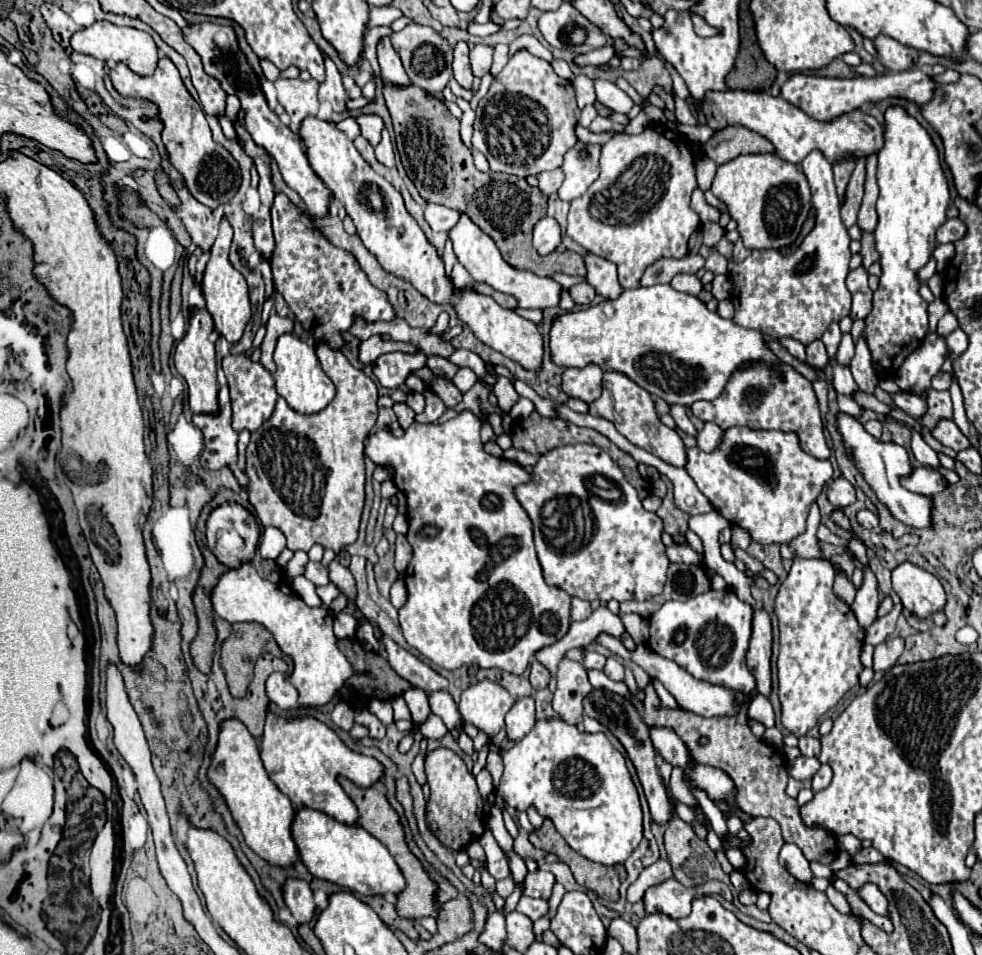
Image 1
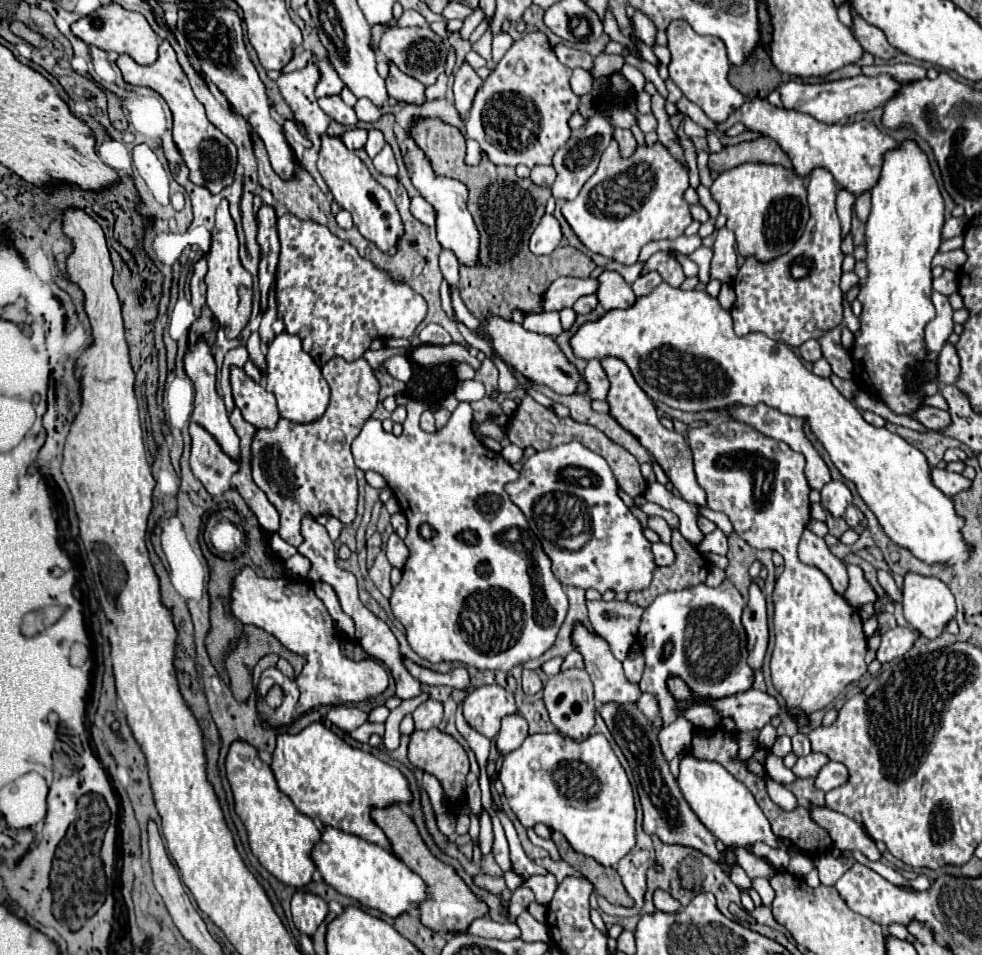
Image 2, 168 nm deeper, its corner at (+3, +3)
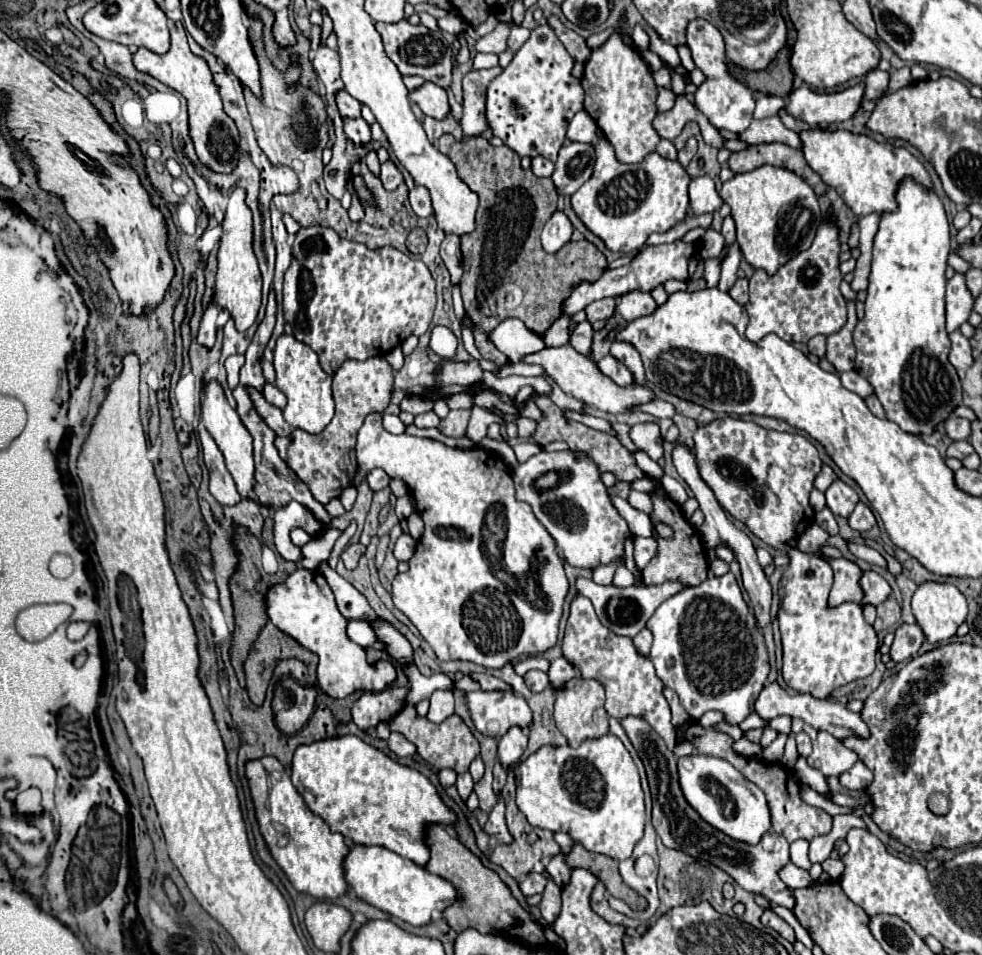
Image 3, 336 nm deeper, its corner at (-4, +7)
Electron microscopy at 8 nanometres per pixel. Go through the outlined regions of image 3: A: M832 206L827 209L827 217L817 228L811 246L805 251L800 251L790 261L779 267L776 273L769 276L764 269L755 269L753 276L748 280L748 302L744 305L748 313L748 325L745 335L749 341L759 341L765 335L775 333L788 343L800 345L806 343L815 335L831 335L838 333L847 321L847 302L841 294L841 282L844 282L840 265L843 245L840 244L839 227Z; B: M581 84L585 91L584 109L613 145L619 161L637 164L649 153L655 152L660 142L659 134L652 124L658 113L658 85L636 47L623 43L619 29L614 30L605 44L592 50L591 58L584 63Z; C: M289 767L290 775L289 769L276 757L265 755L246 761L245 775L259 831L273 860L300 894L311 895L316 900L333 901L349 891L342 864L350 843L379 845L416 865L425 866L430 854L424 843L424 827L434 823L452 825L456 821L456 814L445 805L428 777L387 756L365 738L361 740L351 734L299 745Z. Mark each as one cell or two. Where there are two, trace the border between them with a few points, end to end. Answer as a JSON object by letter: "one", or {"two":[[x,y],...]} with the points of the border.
{"A":"one","B":"one","C":{"two":[[290,775],[292,785],[306,806],[349,843]]}}

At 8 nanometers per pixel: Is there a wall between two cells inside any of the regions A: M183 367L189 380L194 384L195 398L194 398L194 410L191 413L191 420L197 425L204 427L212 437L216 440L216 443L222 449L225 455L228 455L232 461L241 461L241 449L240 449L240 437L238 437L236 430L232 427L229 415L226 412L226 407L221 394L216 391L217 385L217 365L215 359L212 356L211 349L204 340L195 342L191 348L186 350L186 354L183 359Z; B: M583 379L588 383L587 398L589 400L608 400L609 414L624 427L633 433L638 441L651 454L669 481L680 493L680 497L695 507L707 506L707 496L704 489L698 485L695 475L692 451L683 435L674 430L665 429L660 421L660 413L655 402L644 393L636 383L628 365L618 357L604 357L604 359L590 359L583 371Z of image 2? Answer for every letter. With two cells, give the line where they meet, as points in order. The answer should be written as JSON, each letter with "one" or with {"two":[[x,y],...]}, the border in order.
{"A":"one","B":{"two":[[601,360],[601,366],[610,383],[606,395],[607,399]]}}

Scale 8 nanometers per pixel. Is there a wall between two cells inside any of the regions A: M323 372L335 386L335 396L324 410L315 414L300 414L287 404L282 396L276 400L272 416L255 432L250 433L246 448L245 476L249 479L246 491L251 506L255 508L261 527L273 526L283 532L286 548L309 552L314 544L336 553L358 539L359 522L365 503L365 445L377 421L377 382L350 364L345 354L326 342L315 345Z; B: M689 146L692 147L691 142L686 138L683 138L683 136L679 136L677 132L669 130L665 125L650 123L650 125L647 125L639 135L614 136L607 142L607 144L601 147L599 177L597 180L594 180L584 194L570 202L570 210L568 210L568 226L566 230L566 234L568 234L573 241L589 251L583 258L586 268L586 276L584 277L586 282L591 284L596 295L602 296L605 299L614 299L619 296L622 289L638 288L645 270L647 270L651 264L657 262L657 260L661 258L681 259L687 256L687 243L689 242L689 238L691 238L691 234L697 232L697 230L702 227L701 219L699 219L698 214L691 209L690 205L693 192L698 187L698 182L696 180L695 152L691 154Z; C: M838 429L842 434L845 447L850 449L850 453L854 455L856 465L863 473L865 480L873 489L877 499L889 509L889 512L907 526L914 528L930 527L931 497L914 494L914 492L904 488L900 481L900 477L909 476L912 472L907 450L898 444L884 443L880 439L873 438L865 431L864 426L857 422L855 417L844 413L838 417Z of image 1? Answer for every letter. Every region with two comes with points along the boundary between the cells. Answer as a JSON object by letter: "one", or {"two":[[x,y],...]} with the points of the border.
{"A":"one","B":{"two":[[589,252],[608,259],[615,266],[617,281],[622,288]]},"C":"one"}

